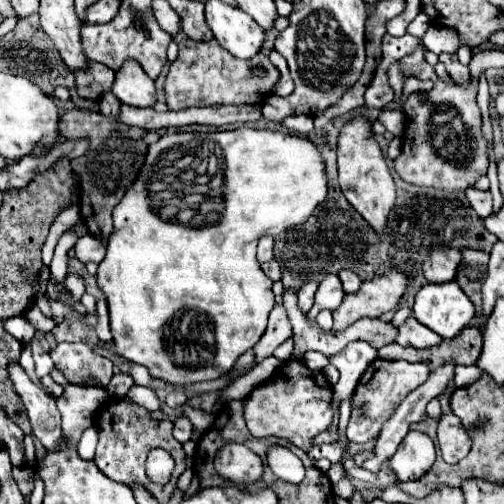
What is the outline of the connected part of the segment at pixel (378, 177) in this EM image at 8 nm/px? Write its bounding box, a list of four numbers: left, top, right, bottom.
[337,117,395,235]

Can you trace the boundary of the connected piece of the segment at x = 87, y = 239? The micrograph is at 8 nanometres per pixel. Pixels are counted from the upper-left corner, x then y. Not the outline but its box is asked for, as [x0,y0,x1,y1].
[75,233,105,263]

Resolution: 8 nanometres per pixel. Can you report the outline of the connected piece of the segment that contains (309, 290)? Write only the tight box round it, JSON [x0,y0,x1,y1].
[297,281,317,313]

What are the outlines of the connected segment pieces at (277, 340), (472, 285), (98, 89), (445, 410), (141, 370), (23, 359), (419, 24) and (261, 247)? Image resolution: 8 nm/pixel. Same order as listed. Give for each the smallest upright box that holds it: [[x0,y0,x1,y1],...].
[[253,305,291,361],[455,249,489,317],[73,61,115,99],[439,391,471,463],[129,362,168,389],[19,344,41,385],[407,11,431,37],[257,235,273,263]]

